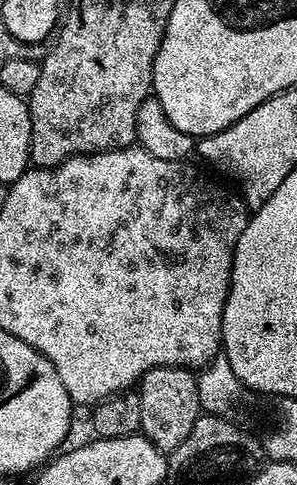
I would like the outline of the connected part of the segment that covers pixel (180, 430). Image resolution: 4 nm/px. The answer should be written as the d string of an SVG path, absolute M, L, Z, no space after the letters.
M159 366L145 373L137 385L141 401L140 432L159 451L170 453L189 435L189 430L199 419L202 407L197 395L196 374L186 367Z

